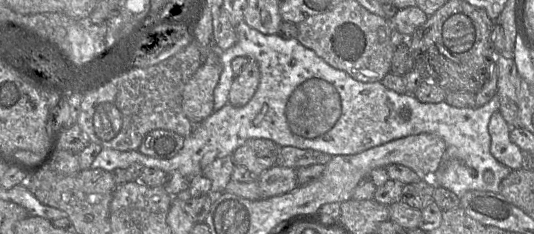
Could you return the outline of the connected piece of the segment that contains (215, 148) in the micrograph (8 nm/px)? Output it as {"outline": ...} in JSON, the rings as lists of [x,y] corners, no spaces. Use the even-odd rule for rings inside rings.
{"outline":[[[242,20],[235,28],[237,32],[237,42],[230,48],[224,51],[221,51],[222,73],[220,75],[219,82],[214,90],[214,112],[201,123],[194,124],[195,126],[192,133],[189,136],[185,137],[184,145],[177,155],[175,155],[171,159],[156,159],[153,157],[143,155],[138,150],[119,151],[119,150],[110,149],[110,148],[102,148],[101,152],[92,162],[90,168],[92,169],[100,168],[106,171],[113,171],[114,169],[127,169],[130,165],[134,163],[139,163],[144,167],[161,169],[166,173],[171,171],[179,171],[184,177],[190,179],[191,177],[194,177],[197,174],[201,174],[202,169],[205,168],[216,158],[231,156],[237,148],[242,146],[249,139],[268,139],[275,142],[280,147],[292,146],[300,149],[316,150],[323,153],[327,153],[331,156],[337,156],[337,155],[358,154],[368,149],[371,149],[373,147],[393,141],[395,139],[400,139],[411,135],[418,135],[421,133],[429,133],[429,134],[437,135],[444,140],[447,148],[447,153],[449,156],[449,162],[447,163],[443,162],[443,157],[442,157],[442,160],[437,172],[433,177],[429,179],[431,179],[436,186],[442,186],[452,191],[460,199],[468,191],[489,191],[489,192],[499,193],[501,181],[505,177],[507,177],[512,171],[510,168],[508,168],[507,166],[497,161],[490,152],[491,137],[488,130],[488,124],[491,116],[495,112],[499,111],[500,109],[500,100],[497,94],[487,104],[476,108],[457,108],[457,107],[450,106],[445,101],[440,103],[422,103],[417,98],[415,98],[414,94],[409,94],[409,93],[398,94],[386,88],[381,82],[360,82],[360,81],[357,81],[356,79],[353,79],[345,71],[335,69],[329,64],[327,64],[313,50],[303,46],[297,38],[284,39],[281,36],[279,36],[279,34],[263,34],[262,32],[250,27],[244,20]],[[237,56],[244,56],[244,57],[249,57],[249,59],[255,59],[259,64],[260,73],[261,73],[260,82],[255,94],[253,95],[251,100],[243,107],[235,107],[228,102],[229,91],[231,89],[231,85],[234,80],[234,73],[232,70],[232,60]]]}

